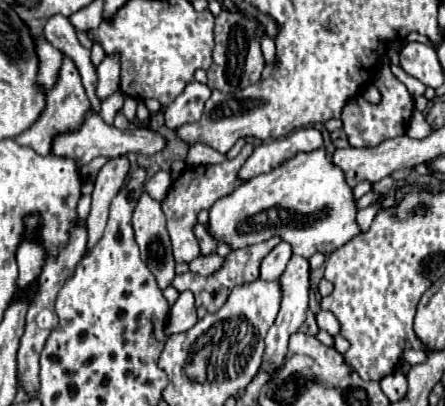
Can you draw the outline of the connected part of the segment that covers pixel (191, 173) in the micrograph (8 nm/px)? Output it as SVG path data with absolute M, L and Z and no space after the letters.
M245 143L245 147L241 149L241 153L235 159L225 159L223 163L217 165L197 165L191 167L187 165L179 177L173 181L167 197L161 203L161 209L167 217L167 231L171 235L171 243L173 243L173 255L177 263L191 263L195 257L201 255L199 251L199 241L195 239L195 223L197 223L197 215L201 209L209 209L217 199L233 193L239 185L243 185L245 181L239 179L239 169L241 165L247 161L247 157L253 153L253 145Z

